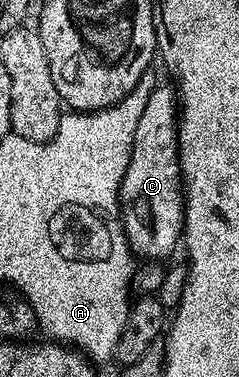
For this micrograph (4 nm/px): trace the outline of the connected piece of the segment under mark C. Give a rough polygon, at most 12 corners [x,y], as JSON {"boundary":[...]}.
{"boundary":[[175,89],[152,90],[118,191],[135,257],[179,247]]}

